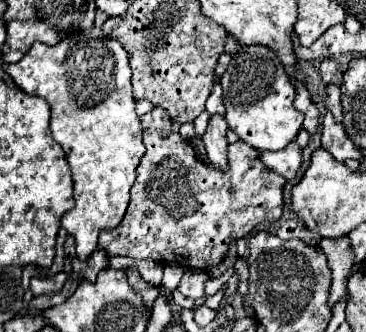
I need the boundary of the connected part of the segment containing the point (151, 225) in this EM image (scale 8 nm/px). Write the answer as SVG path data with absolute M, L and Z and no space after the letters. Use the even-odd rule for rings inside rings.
M155 107L151 113L141 117L143 123L143 143L147 147L139 167L137 181L131 187L131 203L129 209L117 225L117 229L99 233L99 247L103 247L111 257L125 255L133 259L155 259L159 261L175 261L181 267L209 271L219 267L225 261L229 245L233 239L245 237L255 227L269 227L279 221L283 213L283 187L285 179L273 173L259 159L259 151L251 149L247 143L237 141L229 145L229 173L215 169L213 165L205 165L195 157L195 149L189 141L185 141L179 133L171 129L169 115Z

